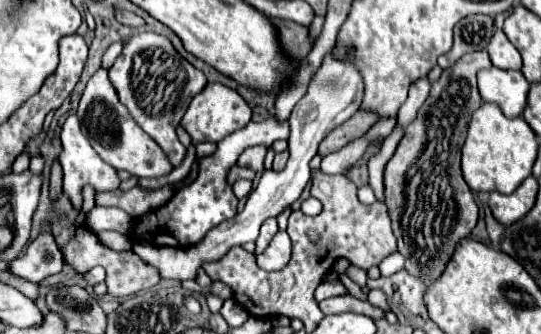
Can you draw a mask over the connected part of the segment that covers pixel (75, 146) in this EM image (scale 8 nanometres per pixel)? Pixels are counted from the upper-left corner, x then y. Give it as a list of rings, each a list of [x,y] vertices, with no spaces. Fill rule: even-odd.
[[[70,115],[64,121],[64,125],[62,125],[62,147],[64,149],[60,153],[60,163],[62,163],[62,169],[64,169],[64,193],[68,195],[72,209],[76,209],[76,211],[82,209],[82,203],[84,203],[82,189],[86,185],[92,185],[96,193],[100,193],[100,191],[112,191],[112,189],[120,187],[120,179],[116,175],[116,169],[112,169],[108,163],[104,163],[96,155],[96,151],[88,143],[88,139],[82,135],[80,123],[78,123],[76,115]]]

